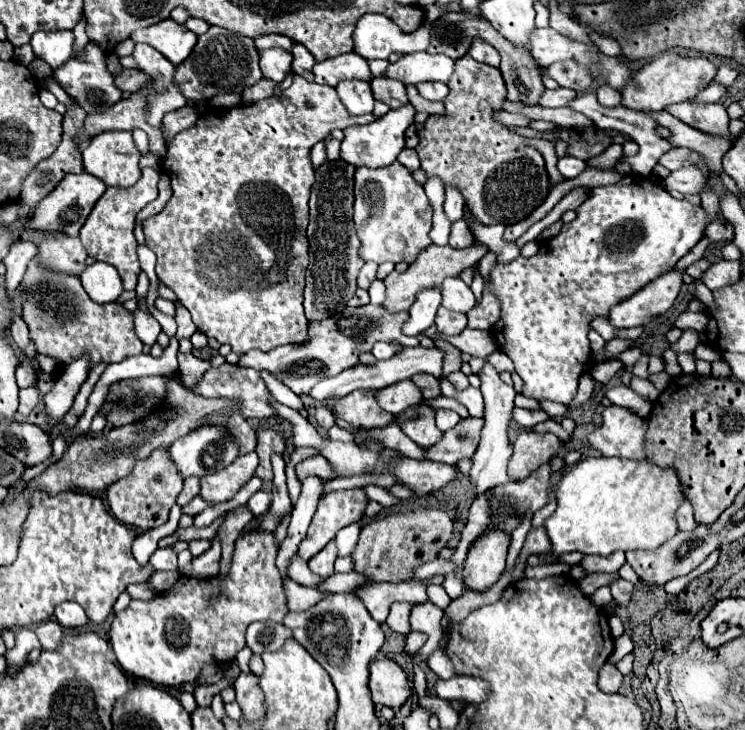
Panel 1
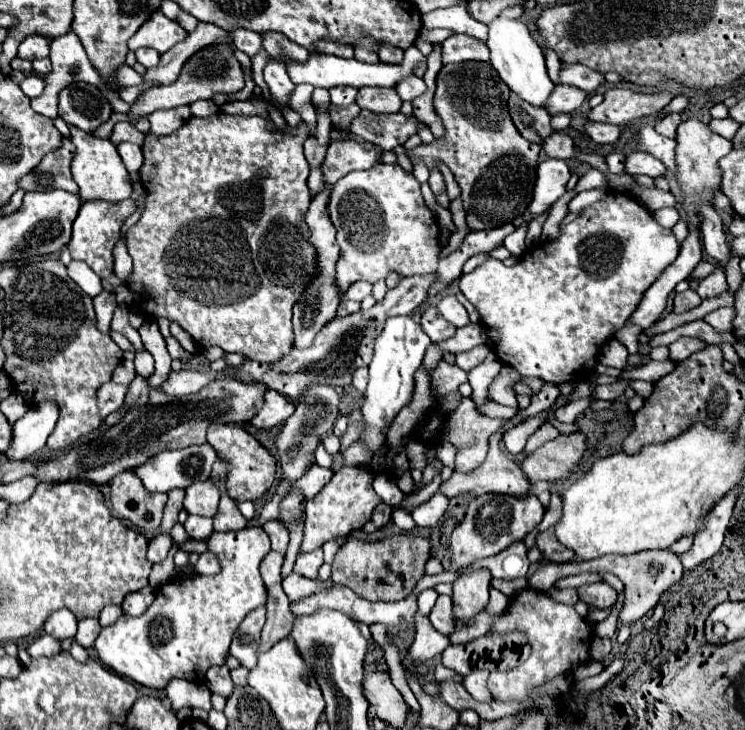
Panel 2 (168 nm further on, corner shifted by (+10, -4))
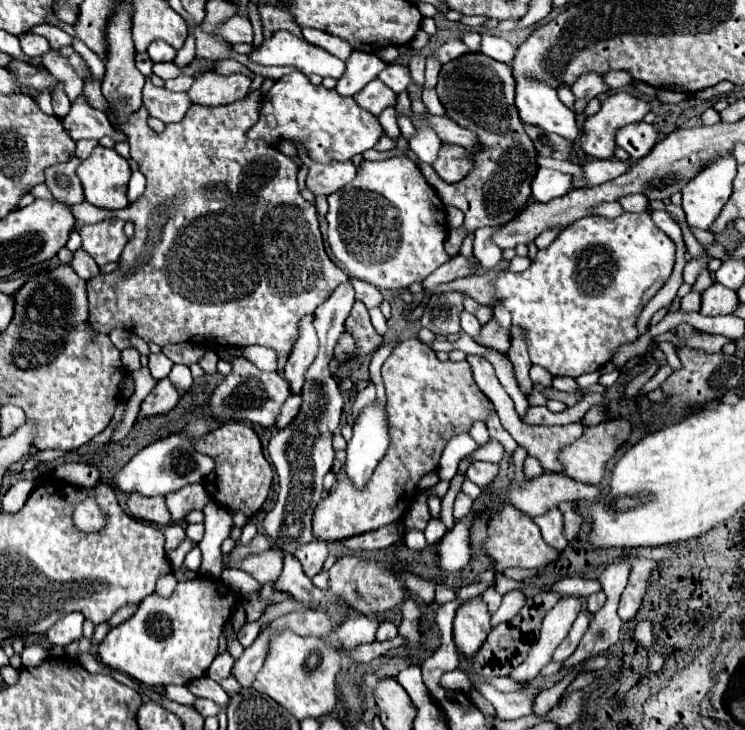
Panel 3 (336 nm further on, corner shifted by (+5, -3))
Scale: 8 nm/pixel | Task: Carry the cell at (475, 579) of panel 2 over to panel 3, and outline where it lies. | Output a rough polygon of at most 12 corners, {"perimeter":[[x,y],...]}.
{"perimeter":[[481,598],[457,610],[453,638],[459,654],[475,650],[491,632]]}

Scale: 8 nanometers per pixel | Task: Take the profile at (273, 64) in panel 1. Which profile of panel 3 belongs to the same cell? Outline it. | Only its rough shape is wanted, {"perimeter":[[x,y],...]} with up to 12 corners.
{"perimeter":[[299,70],[279,78],[247,132],[351,160],[385,130],[377,116]]}

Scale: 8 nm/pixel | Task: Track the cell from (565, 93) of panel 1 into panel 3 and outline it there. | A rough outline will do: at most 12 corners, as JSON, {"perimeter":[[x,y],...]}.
{"perimeter":[[581,74],[571,86],[575,98],[595,98],[609,86],[601,74]]}

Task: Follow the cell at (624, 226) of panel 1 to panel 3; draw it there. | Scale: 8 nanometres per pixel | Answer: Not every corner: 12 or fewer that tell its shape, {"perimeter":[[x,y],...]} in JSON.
{"perimeter":[[587,216],[501,272],[497,304],[553,376],[637,340],[673,240]]}

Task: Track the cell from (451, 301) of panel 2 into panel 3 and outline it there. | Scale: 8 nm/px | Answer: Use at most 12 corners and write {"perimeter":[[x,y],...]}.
{"perimeter":[[461,312],[461,328],[471,338],[479,336],[481,324],[473,314]]}

